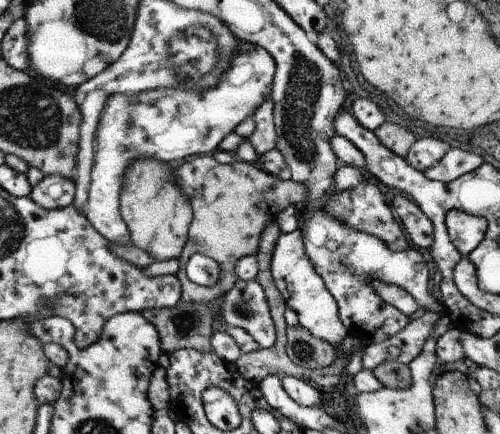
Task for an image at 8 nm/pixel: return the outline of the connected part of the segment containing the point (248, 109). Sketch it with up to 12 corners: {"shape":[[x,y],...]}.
{"shape":[[240,41],[202,91],[110,95],[85,218],[113,245],[137,157],[209,155],[269,96],[271,55]]}

